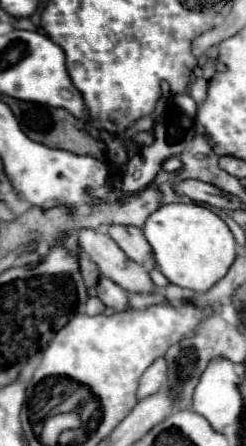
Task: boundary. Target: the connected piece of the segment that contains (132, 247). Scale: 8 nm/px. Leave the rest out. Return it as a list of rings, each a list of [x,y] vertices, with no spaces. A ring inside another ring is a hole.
[[[110,226],[108,230],[110,238],[126,252],[126,256],[138,264],[154,264],[154,252],[148,240],[144,238],[140,228],[134,226]]]

